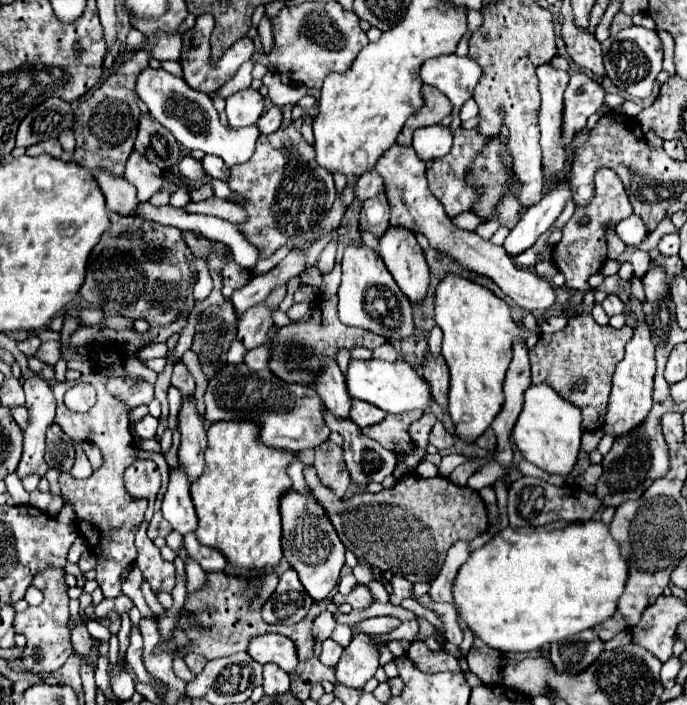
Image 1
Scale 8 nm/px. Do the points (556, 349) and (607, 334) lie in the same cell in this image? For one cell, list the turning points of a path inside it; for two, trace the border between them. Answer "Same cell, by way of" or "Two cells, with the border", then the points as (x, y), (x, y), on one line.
Same cell, by way of (570, 344)

